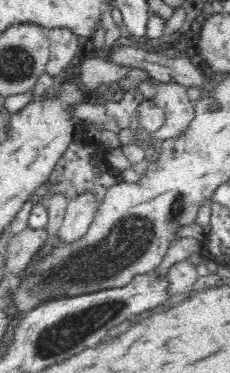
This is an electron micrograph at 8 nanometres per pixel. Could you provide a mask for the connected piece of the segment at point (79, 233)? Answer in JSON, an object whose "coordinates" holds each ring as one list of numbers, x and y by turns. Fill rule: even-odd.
{"coordinates":[[82,193,68,204,57,237,61,243,73,243,81,240,93,222,99,204,93,193]]}

